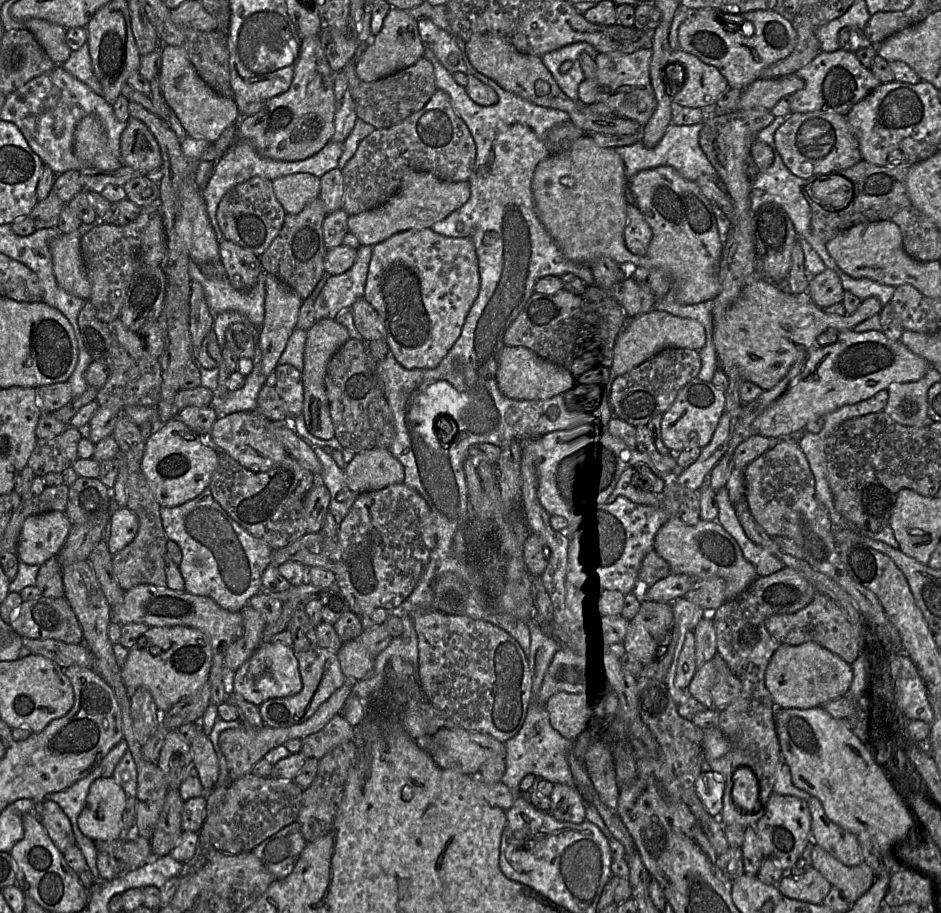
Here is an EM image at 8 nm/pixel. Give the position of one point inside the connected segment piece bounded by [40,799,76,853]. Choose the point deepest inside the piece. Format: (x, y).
(57, 824)

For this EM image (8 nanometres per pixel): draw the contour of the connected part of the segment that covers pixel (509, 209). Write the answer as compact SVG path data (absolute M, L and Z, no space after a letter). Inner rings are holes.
M430 19L417 21L417 26L421 40L425 45L423 57L429 60L434 68L436 90L443 90L449 95L452 107L467 125L476 145L476 159L468 179L470 184L468 201L445 219L435 223L431 229L442 236L468 238L472 241L478 260L480 289L467 314L459 338L436 368L405 369L395 359L391 351L387 353L382 361L377 363L375 368L383 395L390 406L395 423L396 437L389 448L390 453L404 467L403 483L416 490L429 505L436 526L436 545L430 553L429 560L422 571L417 585L396 611L402 619L402 633L393 637L389 645L376 656L373 676L366 680L354 682L351 694L364 701L365 706L370 696L379 689L385 675L386 666L392 657L400 657L410 662L418 670L418 641L411 614L421 609L436 610L434 607L434 584L437 578L445 572L457 575L468 588L468 596L462 606L461 613L473 619L488 621L502 628L520 644L526 657L528 657L530 633L526 622L492 608L488 603L486 592L475 580L475 571L469 559L456 554L454 550L455 533L466 522L468 512L468 493L464 463L469 456L469 448L474 444L490 443L503 447L513 440L520 442L532 440L557 430L576 429L582 432L592 432L592 429L579 418L578 414L573 413L566 406L565 393L559 393L544 400L516 400L502 394L496 380L499 355L505 347L504 335L533 295L534 286L539 279L545 276L560 277L563 274L572 274L586 285L595 285L590 268L587 265L575 263L567 259L542 225L535 211L531 191L532 178L537 165L550 155L545 145L546 133L555 125L569 121L570 117L562 110L538 107L516 94L502 89L492 79L474 69L468 57L463 53L462 59L468 74L490 86L498 95L498 101L494 105L480 106L476 104L466 93L465 88L455 81L453 74L437 60L432 50L428 47L428 44L435 39L438 27ZM457 223L463 224L462 231L456 230Z

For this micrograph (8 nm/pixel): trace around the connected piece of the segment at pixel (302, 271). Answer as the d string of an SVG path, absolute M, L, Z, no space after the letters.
M320 197L307 204L298 214L286 213L279 234L258 258L263 270L284 282L303 300L308 298L325 274L327 248L323 238L323 222L327 213Z

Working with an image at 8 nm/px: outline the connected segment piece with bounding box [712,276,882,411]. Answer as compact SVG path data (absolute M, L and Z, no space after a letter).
M751 277L723 318L713 325L712 340L718 369L726 374L729 381L725 392L725 411L742 404L739 397L741 382L752 382L763 391L772 389L796 361L806 360L810 350L819 348L815 347L819 334L828 329L852 330L859 323L879 314L881 309L878 298L868 297L851 315L828 315L809 299L807 293L794 295L762 277Z

